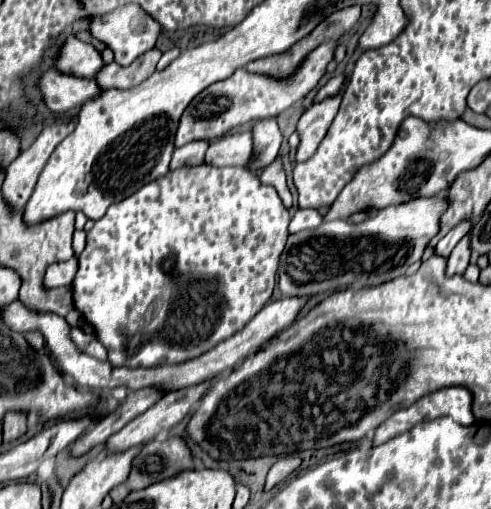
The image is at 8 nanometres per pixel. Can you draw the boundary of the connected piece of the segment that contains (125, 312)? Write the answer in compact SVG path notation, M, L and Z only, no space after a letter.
M199 164L199 166L183 166L177 168L149 184L145 184L141 190L137 190L133 196L109 206L103 220L97 220L95 226L87 232L87 246L79 256L79 270L73 280L73 302L75 308L93 324L97 340L105 346L109 352L109 362L115 366L129 366L129 368L153 368L161 364L179 364L185 360L191 360L195 356L201 356L203 352L209 352L215 348L215 344L227 340L233 336L247 320L259 312L271 298L271 292L277 282L277 266L279 256L287 242L287 226L289 226L289 212L283 206L279 194L275 188L265 186L259 182L259 176L245 170L245 168L217 168L211 164Z

